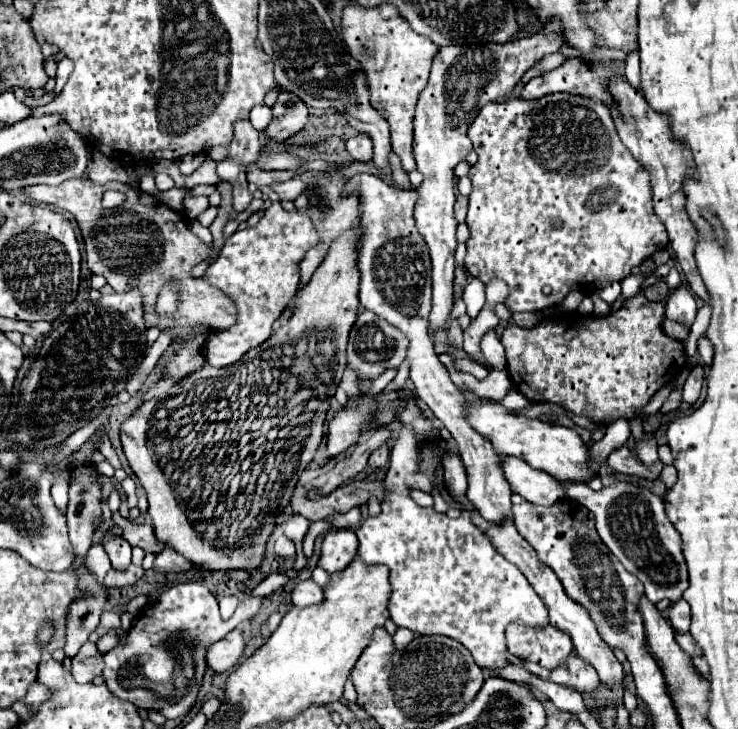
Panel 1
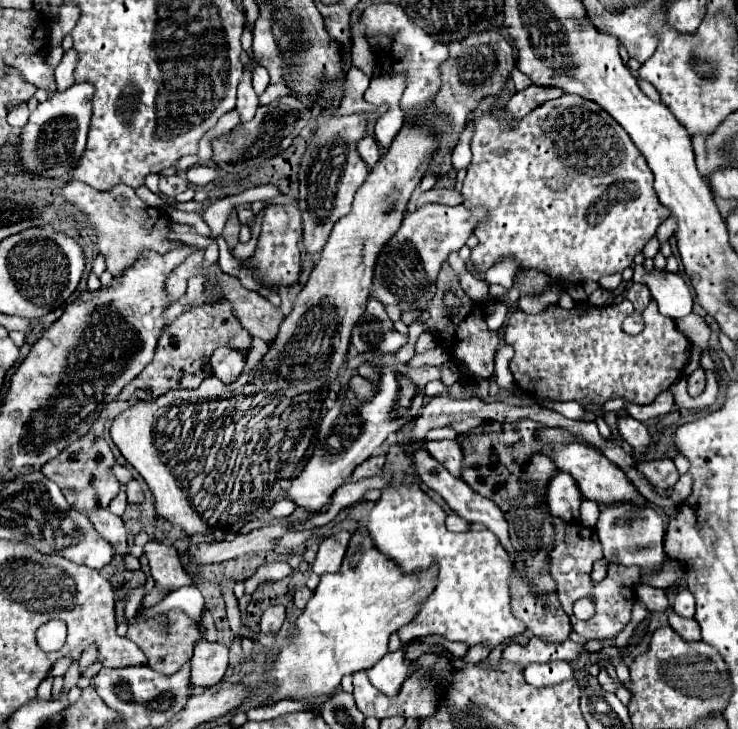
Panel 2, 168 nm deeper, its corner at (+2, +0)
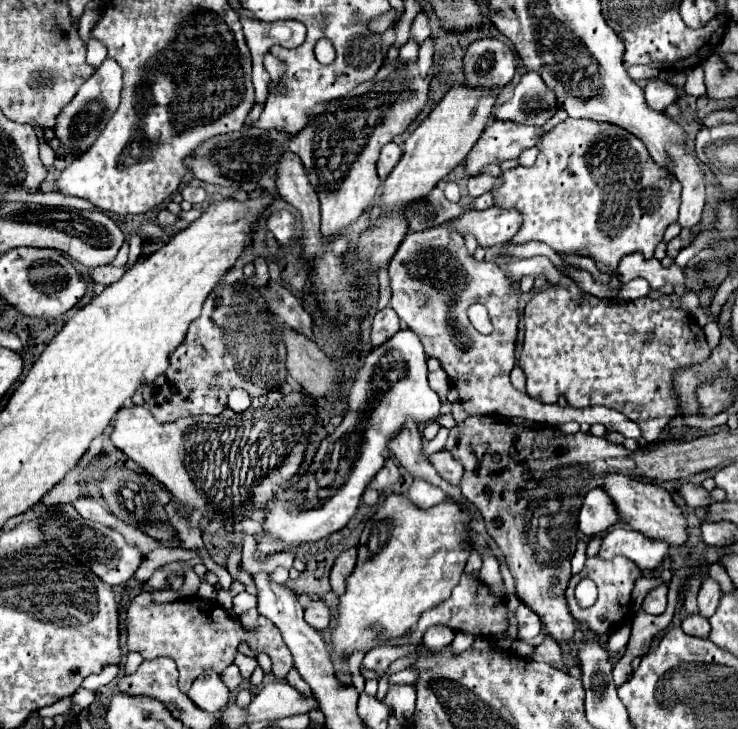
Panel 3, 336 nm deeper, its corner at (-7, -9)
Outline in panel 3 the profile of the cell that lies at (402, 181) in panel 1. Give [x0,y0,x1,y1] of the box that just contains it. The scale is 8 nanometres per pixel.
[418,34,436,72]

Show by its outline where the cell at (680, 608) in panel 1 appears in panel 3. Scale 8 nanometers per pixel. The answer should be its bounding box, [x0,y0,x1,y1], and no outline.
[698,578,722,618]

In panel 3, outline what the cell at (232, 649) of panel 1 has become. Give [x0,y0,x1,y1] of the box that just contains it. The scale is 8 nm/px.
[188,672,230,712]

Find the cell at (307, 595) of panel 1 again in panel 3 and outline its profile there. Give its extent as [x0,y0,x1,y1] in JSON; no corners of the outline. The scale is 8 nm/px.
[306,600,330,632]

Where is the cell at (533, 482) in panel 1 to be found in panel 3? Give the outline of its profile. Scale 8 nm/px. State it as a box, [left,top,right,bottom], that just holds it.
[580,488,620,536]

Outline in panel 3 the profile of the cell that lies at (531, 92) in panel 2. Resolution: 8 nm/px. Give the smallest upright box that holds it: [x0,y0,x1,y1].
[464,110,568,176]

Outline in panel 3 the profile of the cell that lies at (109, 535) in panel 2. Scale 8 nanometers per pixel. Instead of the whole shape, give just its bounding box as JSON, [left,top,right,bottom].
[72,496,118,528]

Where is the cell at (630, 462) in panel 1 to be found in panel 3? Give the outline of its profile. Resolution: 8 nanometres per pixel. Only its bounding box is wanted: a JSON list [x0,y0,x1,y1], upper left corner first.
[680,482,714,508]

